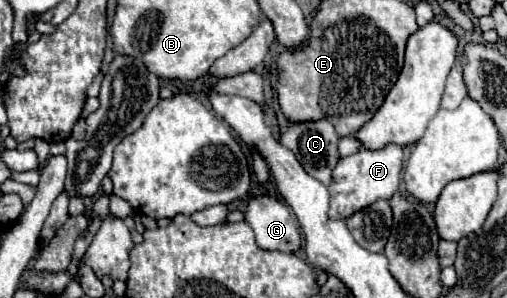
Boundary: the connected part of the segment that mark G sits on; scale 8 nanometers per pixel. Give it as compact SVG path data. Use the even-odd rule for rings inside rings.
M261 195L249 199L245 221L255 231L257 245L265 251L295 253L301 245L297 219L278 198Z

